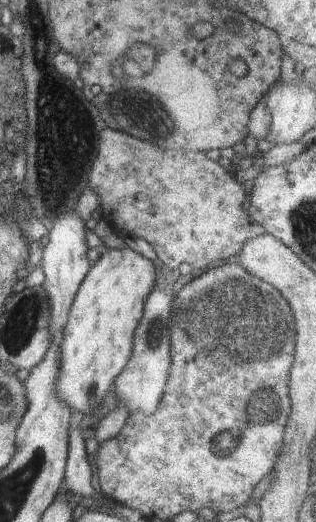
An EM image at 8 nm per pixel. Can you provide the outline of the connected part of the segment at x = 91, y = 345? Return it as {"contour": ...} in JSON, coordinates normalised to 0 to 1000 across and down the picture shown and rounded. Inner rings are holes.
{"contour":[[[396,471],[380,477],[329,477],[320,481],[320,490],[301,506],[288,508],[288,513],[275,519],[237,571],[231,573],[228,584],[222,586],[215,598],[215,611],[203,628],[196,657],[190,659],[193,669],[193,693],[190,693],[190,707],[184,716],[184,730],[177,732],[177,753],[184,761],[206,768],[218,778],[222,784],[231,785],[231,793],[241,801],[259,801],[256,797],[269,797],[275,793],[294,793],[307,789],[310,778],[320,774],[339,751],[354,747],[358,728],[367,726],[367,720],[386,711],[386,705],[402,697],[408,690],[415,669],[418,669],[418,648],[434,628],[437,617],[446,613],[449,607],[449,594],[465,575],[465,569],[478,563],[478,557],[494,552],[491,536],[509,525],[516,517],[509,506],[494,498],[481,500],[472,494],[459,492],[453,487],[411,477],[408,473]]]}

